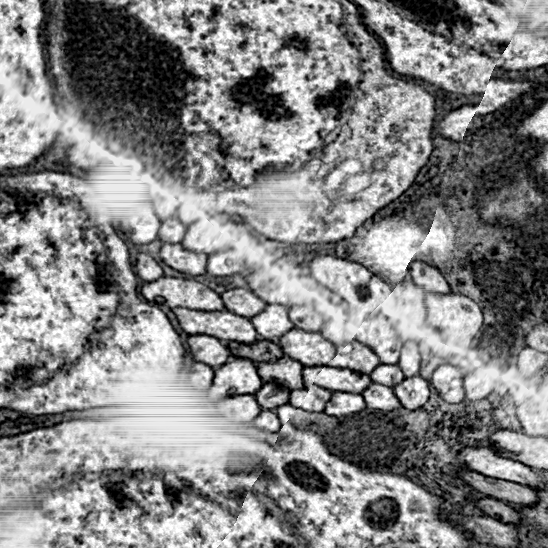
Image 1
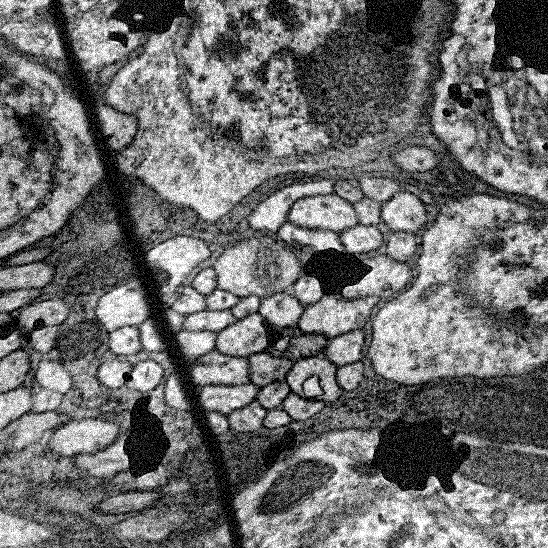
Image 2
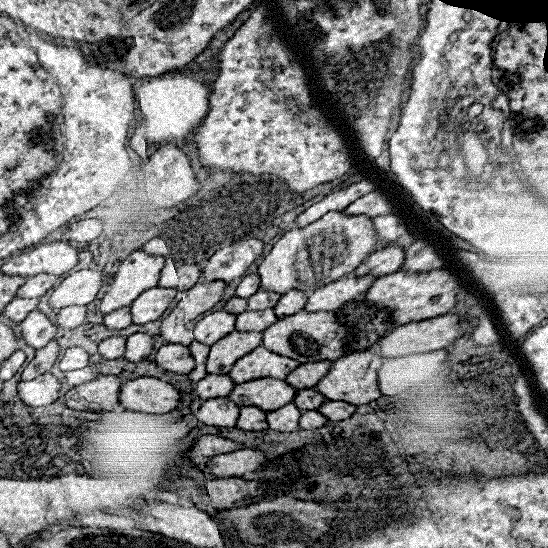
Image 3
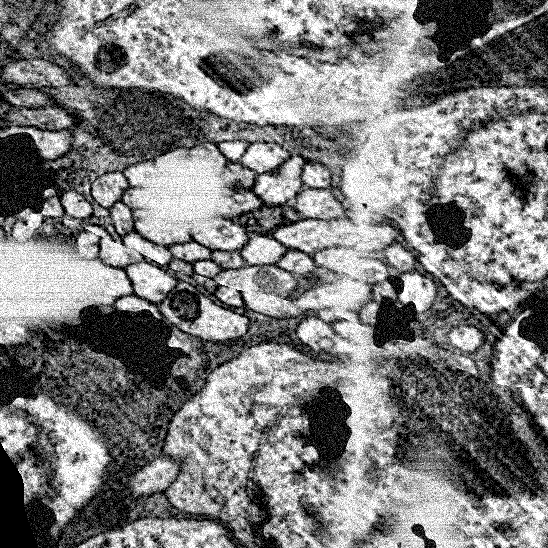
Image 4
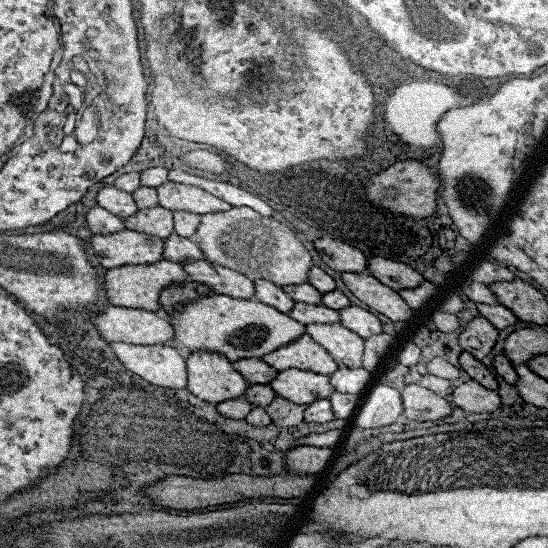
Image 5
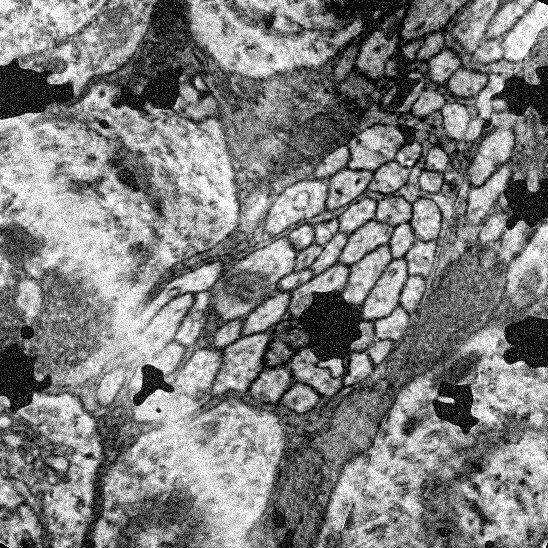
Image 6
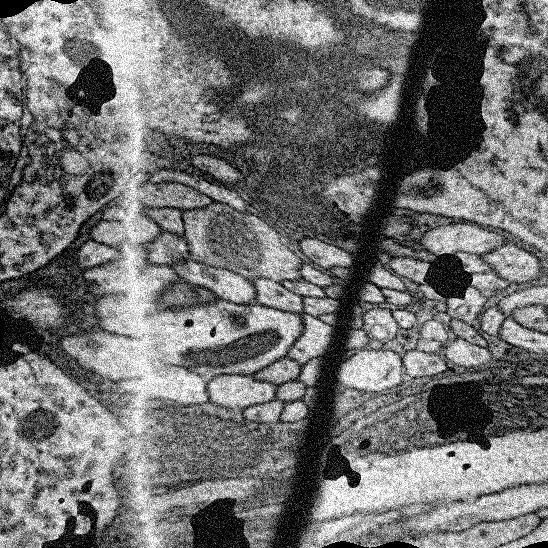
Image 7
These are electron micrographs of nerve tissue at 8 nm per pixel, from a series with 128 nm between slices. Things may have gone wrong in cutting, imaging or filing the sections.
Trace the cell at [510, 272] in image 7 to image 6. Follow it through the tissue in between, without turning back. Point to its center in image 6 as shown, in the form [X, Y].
[434, 6]

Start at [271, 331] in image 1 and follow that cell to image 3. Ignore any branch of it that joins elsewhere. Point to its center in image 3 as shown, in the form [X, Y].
[329, 299]

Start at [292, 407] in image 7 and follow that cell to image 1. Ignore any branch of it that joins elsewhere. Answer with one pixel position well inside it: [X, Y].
[268, 420]

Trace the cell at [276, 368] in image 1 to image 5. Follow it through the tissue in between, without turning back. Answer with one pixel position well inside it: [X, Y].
[255, 371]

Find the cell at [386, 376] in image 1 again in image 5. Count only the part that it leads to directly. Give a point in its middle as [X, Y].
[354, 380]

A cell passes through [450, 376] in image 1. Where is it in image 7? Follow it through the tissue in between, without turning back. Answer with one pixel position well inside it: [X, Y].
[382, 317]

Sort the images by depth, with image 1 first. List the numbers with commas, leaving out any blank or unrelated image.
1, 4, 2, 6, 3, 5, 7

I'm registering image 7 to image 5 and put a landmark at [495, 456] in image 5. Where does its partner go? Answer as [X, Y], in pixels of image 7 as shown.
[516, 405]

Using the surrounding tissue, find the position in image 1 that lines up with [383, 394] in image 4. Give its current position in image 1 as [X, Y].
[199, 138]

